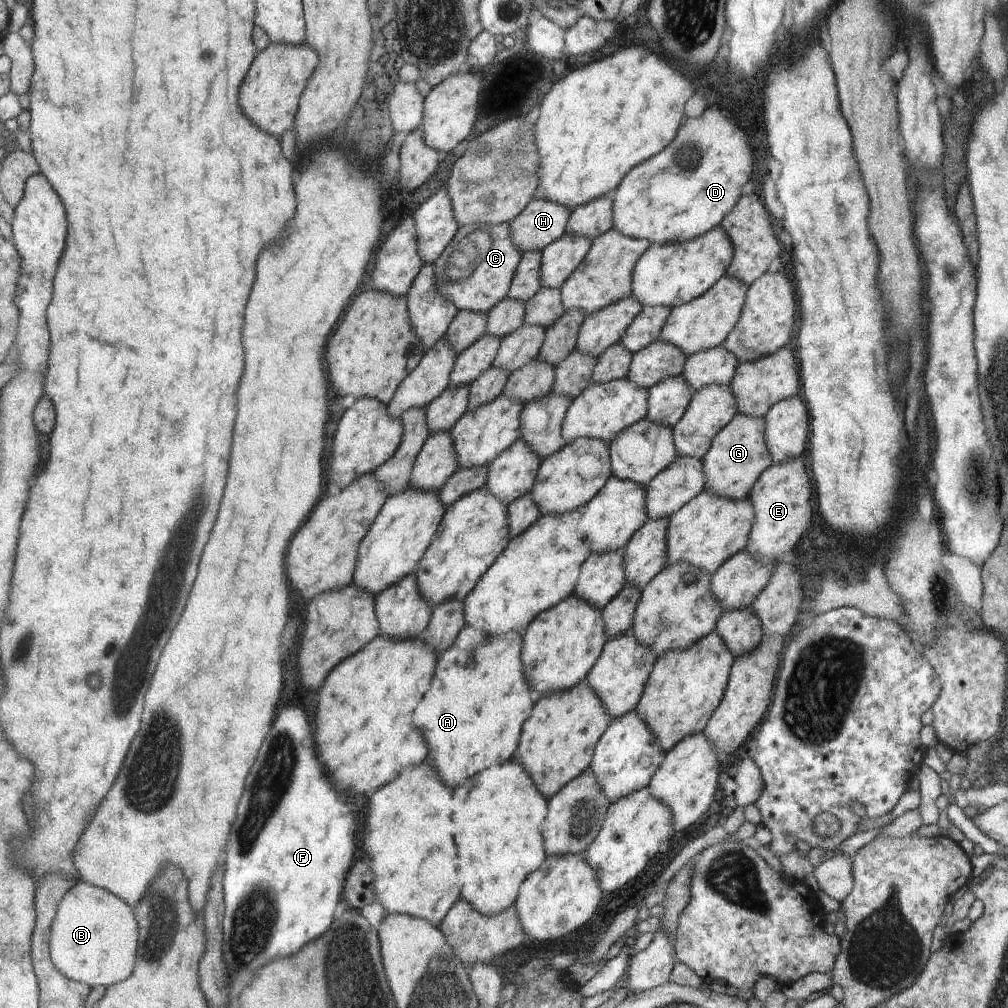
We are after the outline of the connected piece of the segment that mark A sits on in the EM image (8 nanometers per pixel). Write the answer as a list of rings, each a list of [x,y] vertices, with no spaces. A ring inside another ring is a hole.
[[[465,625],[456,642],[446,652],[440,652],[442,656],[438,660],[442,658],[442,664],[438,664],[438,680],[434,680],[430,696],[418,704],[414,720],[418,720],[418,728],[426,732],[426,740],[434,748],[434,756],[430,756],[432,764],[438,764],[438,772],[454,788],[474,774],[516,755],[522,724],[540,698],[530,686],[520,660],[523,638],[520,630],[487,635]]]

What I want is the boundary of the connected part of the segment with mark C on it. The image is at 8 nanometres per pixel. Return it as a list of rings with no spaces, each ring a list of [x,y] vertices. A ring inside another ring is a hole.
[[[509,223],[474,224],[460,226],[455,238],[442,252],[440,258],[434,262],[435,280],[438,290],[452,301],[458,310],[466,309],[474,312],[488,312],[497,302],[500,302],[509,294],[513,279],[516,276],[517,268],[521,264],[524,254],[518,251],[511,238]]]

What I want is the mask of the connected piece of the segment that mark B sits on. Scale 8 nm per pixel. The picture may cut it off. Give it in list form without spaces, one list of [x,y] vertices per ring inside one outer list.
[[[84,880],[65,896],[53,926],[52,953],[66,976],[92,988],[126,982],[137,970],[140,947],[141,924],[136,909],[122,897]]]

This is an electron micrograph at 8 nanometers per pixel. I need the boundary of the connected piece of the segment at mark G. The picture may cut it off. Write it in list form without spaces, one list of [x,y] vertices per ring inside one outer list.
[[[736,413],[734,418],[711,440],[708,454],[702,458],[706,476],[705,490],[711,495],[732,500],[746,499],[758,477],[773,463],[766,442],[765,417]]]

